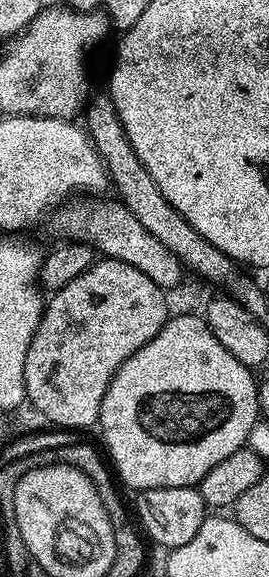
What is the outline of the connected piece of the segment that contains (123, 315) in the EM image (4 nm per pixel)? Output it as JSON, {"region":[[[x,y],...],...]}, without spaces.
{"region":[[[104,257],[98,258],[79,277],[75,277],[75,281],[67,281],[67,285],[63,285],[59,290],[52,292],[48,296],[45,311],[35,329],[35,337],[31,337],[31,349],[27,349],[25,398],[28,406],[43,413],[53,427],[54,425],[57,427],[89,427],[92,423],[94,426],[101,418],[103,397],[107,393],[115,373],[123,365],[123,361],[127,361],[127,357],[131,357],[139,349],[143,349],[143,345],[147,345],[147,341],[151,341],[151,337],[155,337],[155,333],[159,333],[159,329],[163,329],[165,322],[171,318],[171,310],[169,311],[169,303],[165,300],[165,295],[167,295],[166,288],[155,285],[155,281],[151,281],[151,277],[147,277],[147,273],[139,273],[139,269],[135,269],[135,265],[127,265],[118,259]]]}

